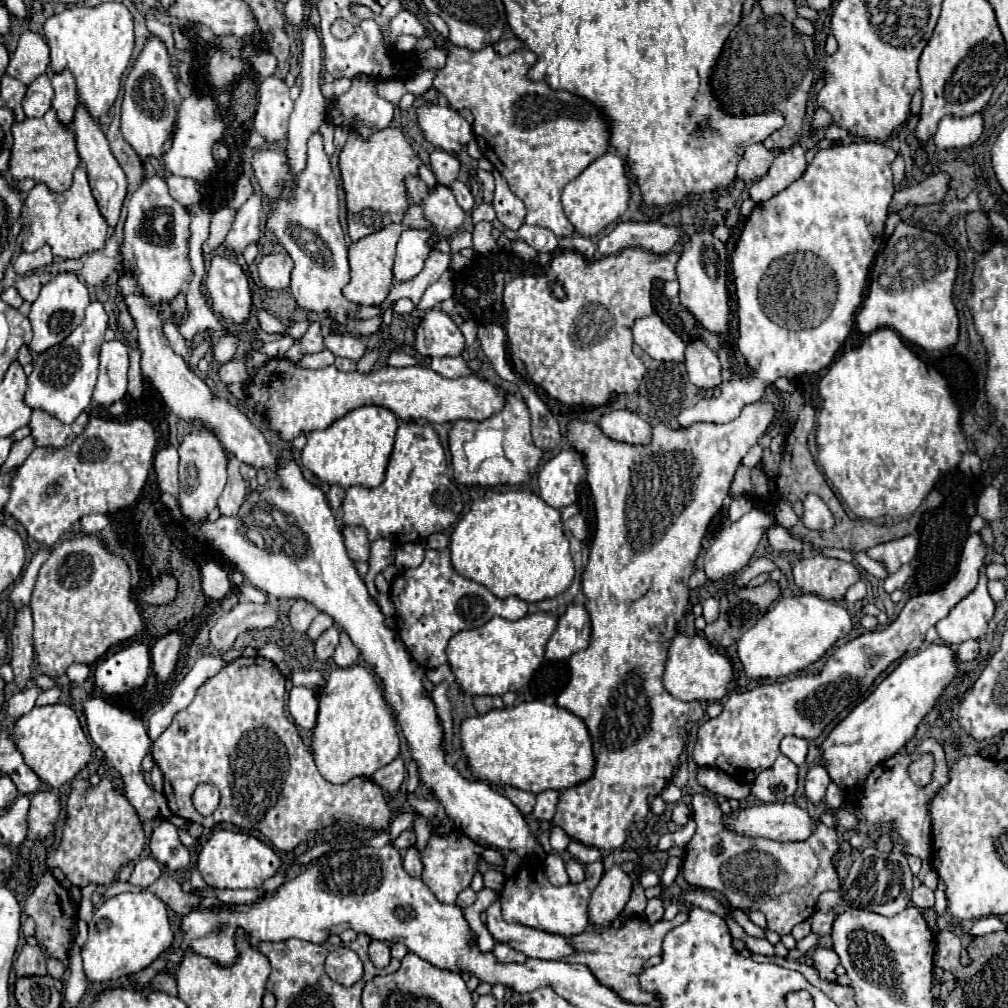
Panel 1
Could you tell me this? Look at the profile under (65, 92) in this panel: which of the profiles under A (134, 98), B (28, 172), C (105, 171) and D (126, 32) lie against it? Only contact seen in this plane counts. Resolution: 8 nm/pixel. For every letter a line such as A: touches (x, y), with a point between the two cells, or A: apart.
A: apart
B: touches (59, 121)
C: touches (73, 117)
D: touches (73, 78)

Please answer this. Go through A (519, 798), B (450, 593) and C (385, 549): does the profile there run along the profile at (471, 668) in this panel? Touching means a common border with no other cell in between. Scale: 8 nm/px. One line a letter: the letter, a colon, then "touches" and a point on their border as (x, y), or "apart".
A: apart
B: touches (480, 626)
C: apart

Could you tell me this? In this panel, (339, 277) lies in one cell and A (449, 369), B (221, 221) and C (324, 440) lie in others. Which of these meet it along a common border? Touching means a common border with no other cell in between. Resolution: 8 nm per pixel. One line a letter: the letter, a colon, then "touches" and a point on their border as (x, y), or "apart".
A: apart
B: apart
C: apart

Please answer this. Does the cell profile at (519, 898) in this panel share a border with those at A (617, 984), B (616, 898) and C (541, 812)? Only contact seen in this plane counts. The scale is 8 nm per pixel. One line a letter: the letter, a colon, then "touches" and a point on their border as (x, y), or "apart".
A: touches (576, 934)
B: touches (587, 902)
C: apart

